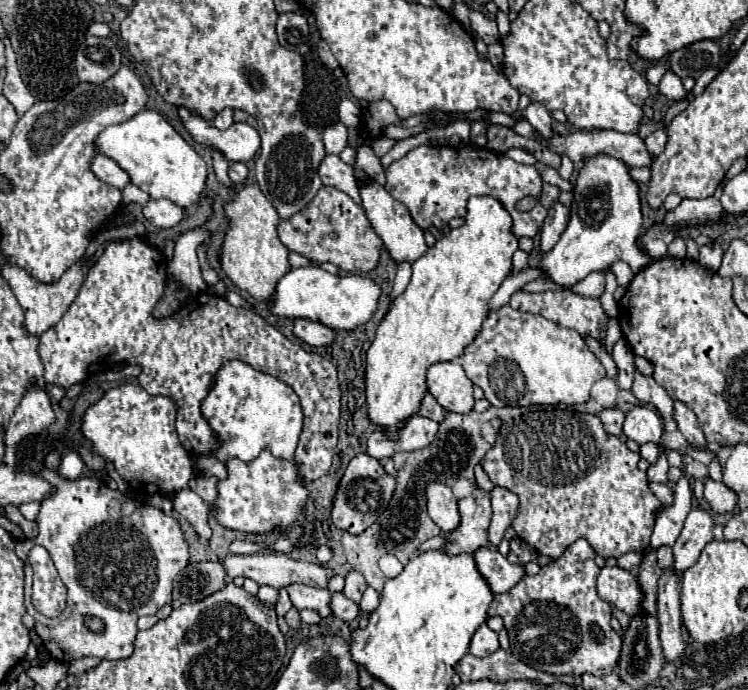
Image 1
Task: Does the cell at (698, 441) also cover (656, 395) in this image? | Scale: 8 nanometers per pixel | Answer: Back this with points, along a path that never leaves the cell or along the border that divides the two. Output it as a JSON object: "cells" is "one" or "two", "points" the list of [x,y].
{"cells":"two","points":[[673,399],[673,418],[676,422],[677,429]]}

